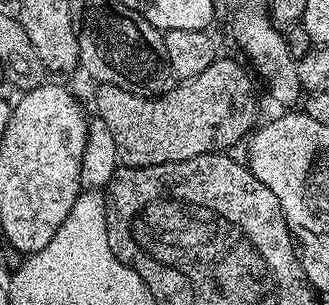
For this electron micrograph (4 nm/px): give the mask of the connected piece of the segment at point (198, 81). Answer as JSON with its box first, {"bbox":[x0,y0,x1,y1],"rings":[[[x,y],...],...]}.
{"bbox":[94,58,259,168],"rings":[[[216,58],[212,66],[208,66],[208,70],[175,83],[174,88],[162,96],[141,96],[132,94],[128,90],[120,90],[120,86],[98,84],[94,92],[94,108],[98,111],[95,113],[97,119],[102,120],[104,126],[108,126],[108,130],[112,130],[119,161],[127,168],[175,164],[184,162],[188,158],[196,158],[200,154],[226,152],[233,144],[242,139],[245,141],[259,123],[259,89],[256,87],[255,77],[245,67],[243,68],[234,60]]]}

